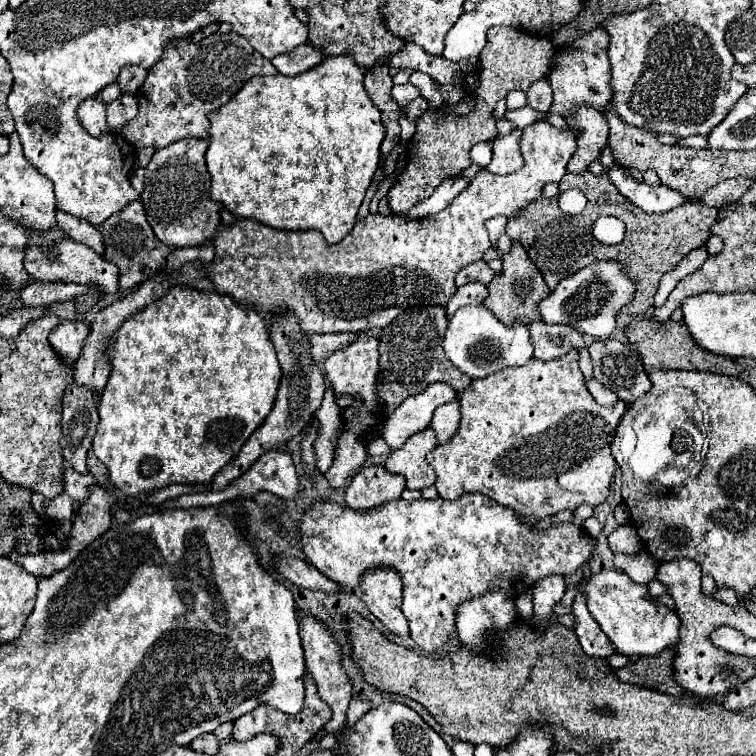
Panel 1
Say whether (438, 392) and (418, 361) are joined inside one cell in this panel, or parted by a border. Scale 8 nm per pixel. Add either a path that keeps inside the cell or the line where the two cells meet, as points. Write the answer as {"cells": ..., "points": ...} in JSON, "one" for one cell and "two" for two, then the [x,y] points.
{"cells":"two","points":[[387,414],[390,414],[409,396],[420,394],[432,383],[447,383],[457,392]]}

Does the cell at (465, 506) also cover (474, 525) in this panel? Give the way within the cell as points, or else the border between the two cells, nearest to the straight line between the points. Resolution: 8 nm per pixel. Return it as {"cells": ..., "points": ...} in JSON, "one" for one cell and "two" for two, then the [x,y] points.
{"cells":"one","points":[[466,516]]}

